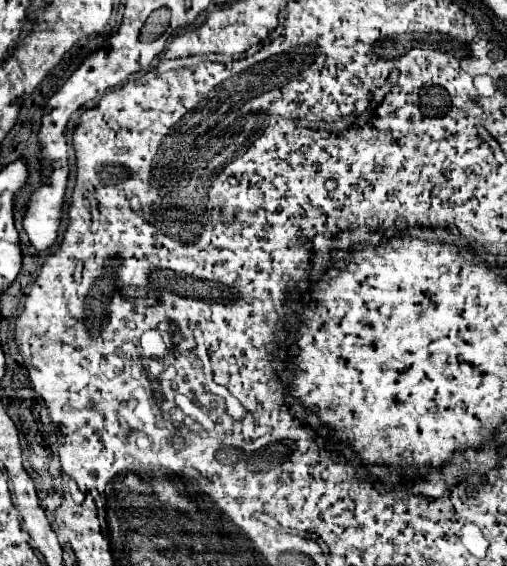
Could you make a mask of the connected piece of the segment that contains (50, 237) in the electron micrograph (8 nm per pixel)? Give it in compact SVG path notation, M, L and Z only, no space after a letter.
M56 177L50 181L50 189L40 187L40 191L30 195L28 201L28 211L24 217L24 231L30 237L30 243L34 245L36 251L48 251L56 239L58 239L58 229L62 221L62 205L64 205L64 195L66 195L66 181L64 179L64 193L60 191L60 185L56 183Z

